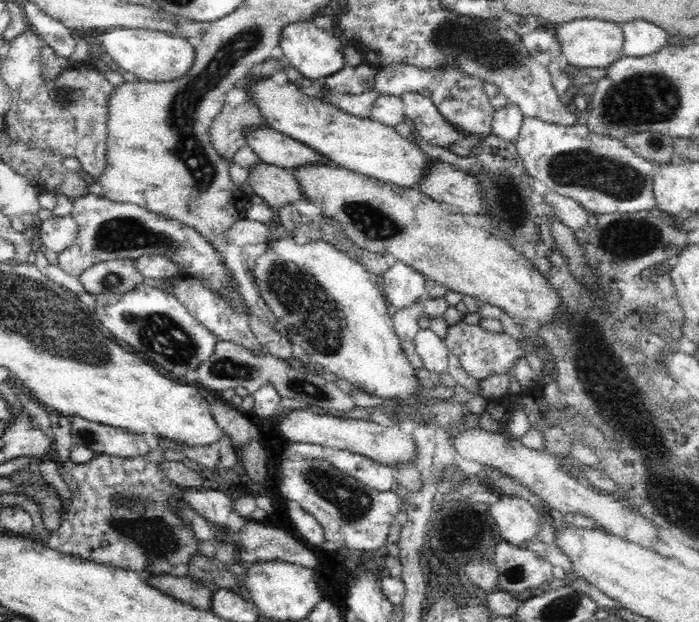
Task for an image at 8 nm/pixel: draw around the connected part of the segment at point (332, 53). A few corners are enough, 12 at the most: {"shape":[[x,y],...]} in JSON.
{"shape":[[313,20],[287,24],[279,45],[313,82],[344,67],[340,38]]}

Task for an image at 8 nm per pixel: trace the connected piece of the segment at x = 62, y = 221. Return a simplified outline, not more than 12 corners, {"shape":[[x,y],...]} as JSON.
{"shape":[[72,215],[41,221],[39,238],[51,256],[78,236]]}

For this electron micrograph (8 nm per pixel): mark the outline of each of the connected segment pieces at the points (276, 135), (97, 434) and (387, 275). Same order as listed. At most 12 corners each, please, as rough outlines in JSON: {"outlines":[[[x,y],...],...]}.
{"outlines":[[[266,127],[245,144],[266,164],[331,164],[302,142]],[[71,417],[74,445],[96,455],[150,453],[145,435]],[[401,260],[381,280],[400,309],[424,299],[427,277]]]}

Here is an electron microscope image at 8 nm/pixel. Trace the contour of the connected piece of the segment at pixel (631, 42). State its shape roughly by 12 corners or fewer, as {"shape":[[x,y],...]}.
{"shape":[[646,20],[622,22],[624,56],[650,56],[668,34]]}

